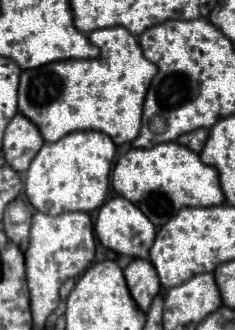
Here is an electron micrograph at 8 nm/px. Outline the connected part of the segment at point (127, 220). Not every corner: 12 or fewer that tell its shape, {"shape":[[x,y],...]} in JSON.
{"shape":[[113,196],[99,208],[95,232],[117,254],[149,258],[153,222]]}

